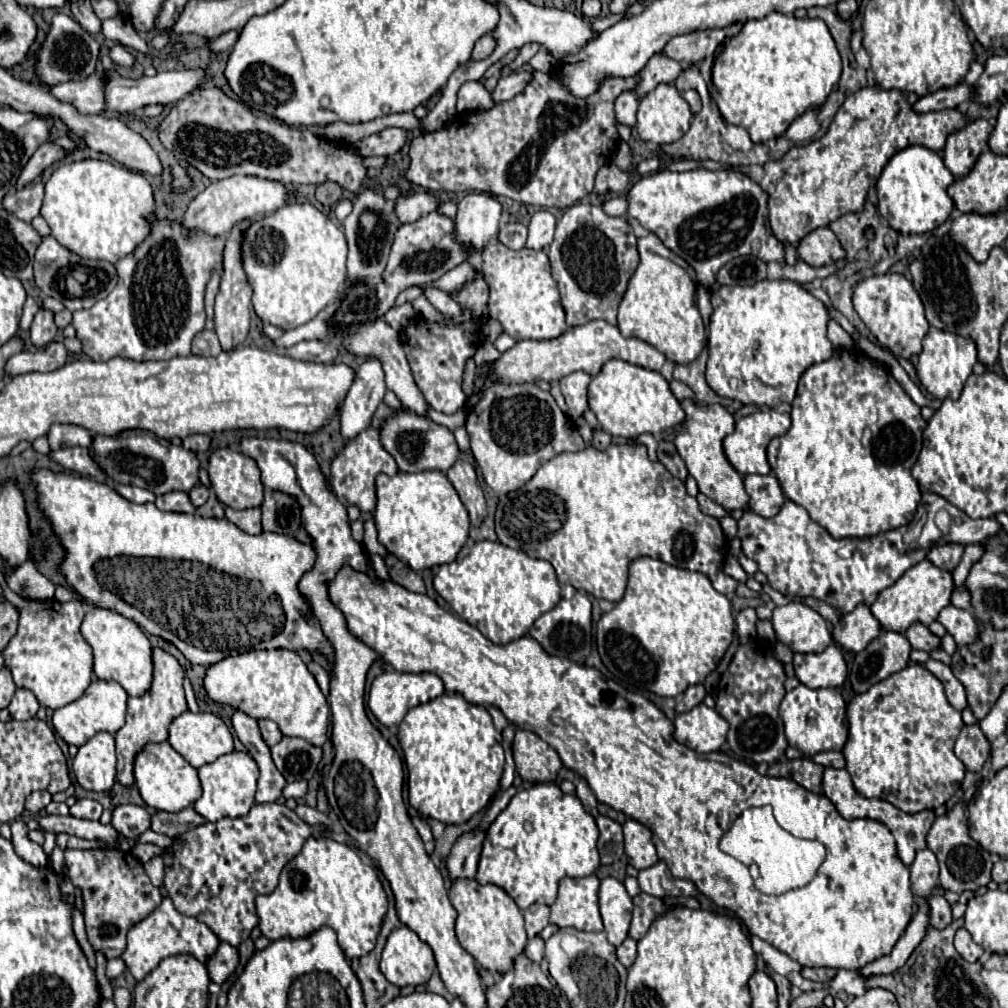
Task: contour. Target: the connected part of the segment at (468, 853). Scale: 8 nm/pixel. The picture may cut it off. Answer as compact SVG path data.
M476 830L462 834L456 840L450 856L446 858L446 870L448 870L448 876L452 882L458 878L474 878L476 876L482 840L484 840L484 834L476 832Z

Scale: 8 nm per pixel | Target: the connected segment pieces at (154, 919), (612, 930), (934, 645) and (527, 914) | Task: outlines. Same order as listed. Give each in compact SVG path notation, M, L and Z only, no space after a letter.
M164 898L162 904L148 916L144 918L140 924L132 926L128 930L128 946L122 954L124 962L128 964L130 974L136 978L136 982L144 980L158 964L162 958L166 956L176 956L176 954L190 954L194 956L198 962L206 964L208 956L212 956L218 948L220 940L216 938L216 934L202 922L198 922L192 916L184 916L180 914L170 898Z
M606 878L600 884L600 914L604 920L604 932L608 934L608 942L614 946L620 946L628 938L628 926L630 926L630 916L632 916L632 898L626 892L624 884L618 882L616 878Z
M914 624L912 628L908 628L906 638L912 644L912 648L916 648L916 650L932 652L932 650L940 650L942 648L942 640L938 636L934 636L924 624Z
M532 904L532 906L526 908L522 914L524 914L524 920L526 920L526 932L528 932L528 938L538 936L538 934L548 926L550 908L548 908L546 904Z

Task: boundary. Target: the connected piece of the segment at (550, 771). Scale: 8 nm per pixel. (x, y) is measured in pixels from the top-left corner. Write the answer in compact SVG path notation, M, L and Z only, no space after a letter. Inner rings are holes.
M516 730L512 752L516 772L524 782L554 782L562 768L558 752L530 730Z

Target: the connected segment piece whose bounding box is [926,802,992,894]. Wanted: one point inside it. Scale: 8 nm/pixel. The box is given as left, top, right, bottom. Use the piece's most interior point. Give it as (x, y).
(964, 865)

